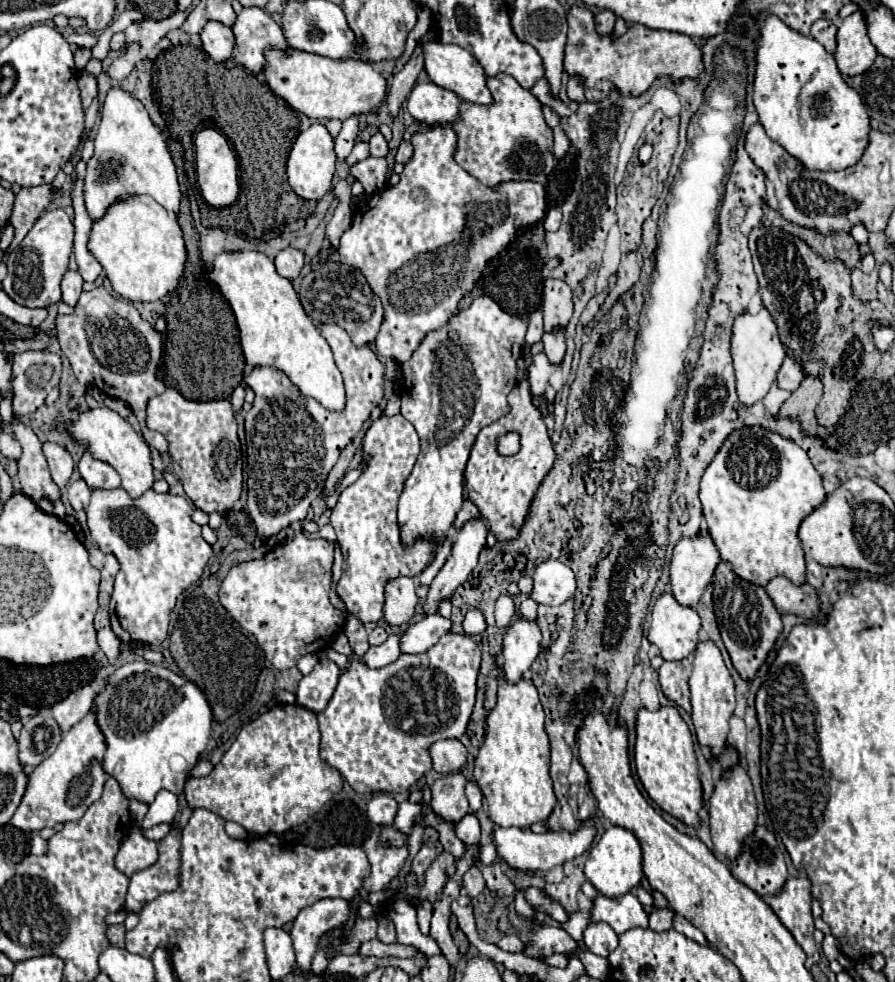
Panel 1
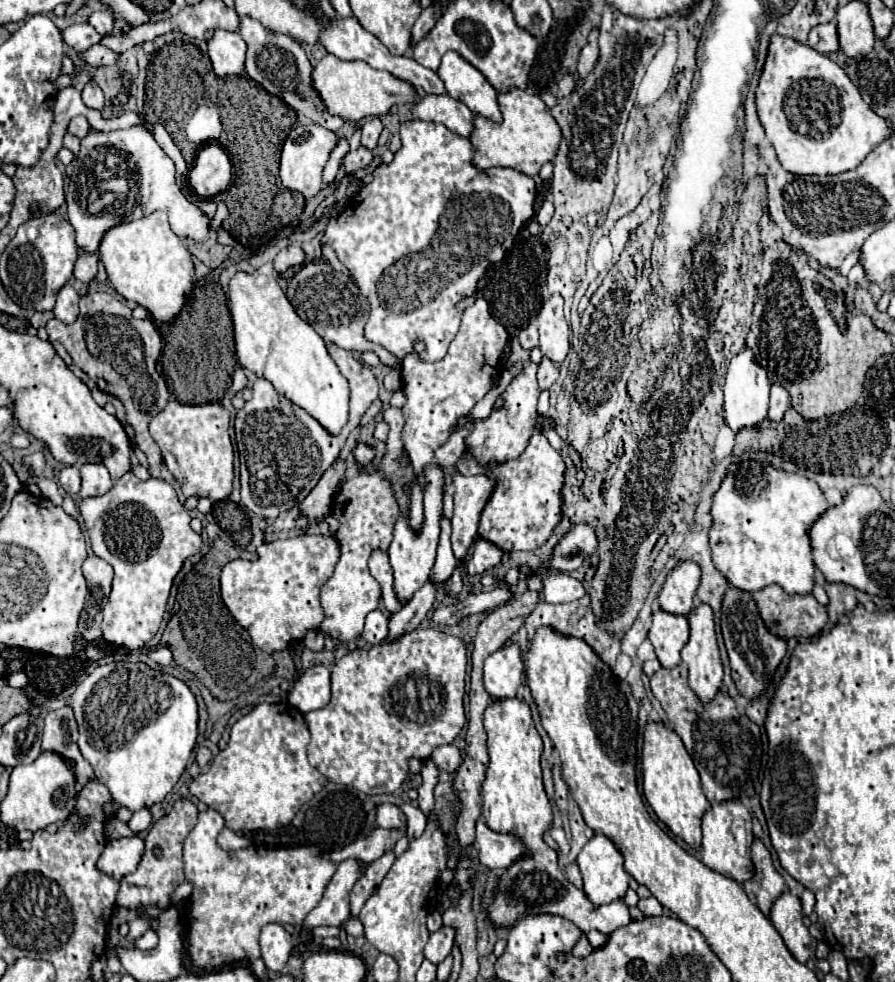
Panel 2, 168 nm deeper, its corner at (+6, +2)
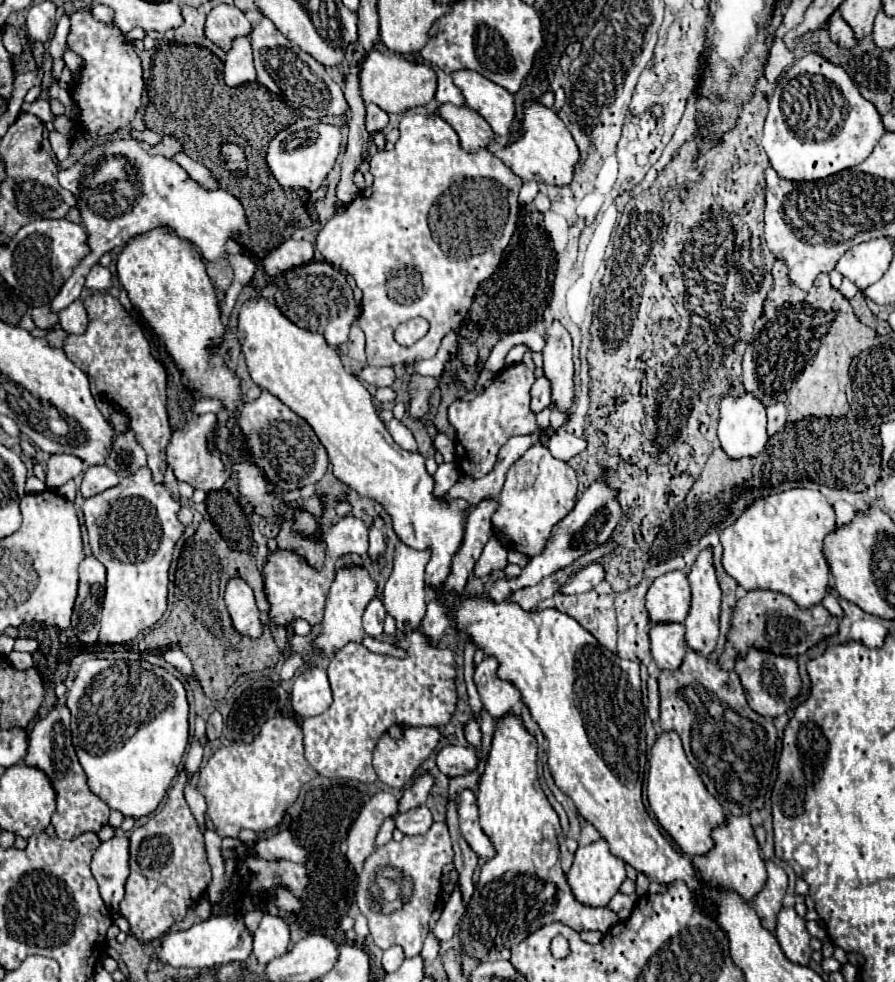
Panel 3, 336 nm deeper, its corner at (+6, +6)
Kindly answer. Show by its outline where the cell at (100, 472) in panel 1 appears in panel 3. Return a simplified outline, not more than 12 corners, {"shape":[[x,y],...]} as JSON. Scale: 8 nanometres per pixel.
{"shape":[[104,465],[86,469],[80,491],[88,499],[118,485]]}

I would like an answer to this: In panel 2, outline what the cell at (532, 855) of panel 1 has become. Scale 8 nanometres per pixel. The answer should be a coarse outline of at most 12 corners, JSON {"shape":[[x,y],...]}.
{"shape":[[476,821],[480,863],[508,869],[530,857],[518,835],[492,831]]}

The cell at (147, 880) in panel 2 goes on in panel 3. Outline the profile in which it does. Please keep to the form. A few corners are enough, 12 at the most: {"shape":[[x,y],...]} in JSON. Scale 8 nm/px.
{"shape":[[184,799],[130,833],[120,915],[140,943],[182,921],[212,879]]}

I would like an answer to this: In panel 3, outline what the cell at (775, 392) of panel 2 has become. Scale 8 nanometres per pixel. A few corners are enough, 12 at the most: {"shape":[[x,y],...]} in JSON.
{"shape":[[786,405],[768,409],[768,435],[778,433],[786,423]]}

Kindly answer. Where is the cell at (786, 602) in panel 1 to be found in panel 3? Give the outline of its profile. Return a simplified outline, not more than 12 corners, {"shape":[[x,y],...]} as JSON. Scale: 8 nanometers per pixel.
{"shape":[[748,591],[720,657],[798,657],[838,631],[822,605]]}

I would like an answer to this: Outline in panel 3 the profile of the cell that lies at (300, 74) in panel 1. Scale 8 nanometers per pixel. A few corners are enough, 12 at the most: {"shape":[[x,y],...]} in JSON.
{"shape":[[372,51],[360,93],[386,113],[426,105],[436,93],[428,63]]}

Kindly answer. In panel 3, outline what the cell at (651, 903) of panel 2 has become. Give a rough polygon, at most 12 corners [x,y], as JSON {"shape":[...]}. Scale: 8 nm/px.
{"shape":[[616,893],[608,901],[608,909],[618,913],[620,909],[632,909],[638,895]]}

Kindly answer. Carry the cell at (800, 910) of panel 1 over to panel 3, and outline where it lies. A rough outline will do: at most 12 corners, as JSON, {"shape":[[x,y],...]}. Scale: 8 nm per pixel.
{"shape":[[782,909],[776,939],[798,965],[810,963],[810,933],[794,909]]}

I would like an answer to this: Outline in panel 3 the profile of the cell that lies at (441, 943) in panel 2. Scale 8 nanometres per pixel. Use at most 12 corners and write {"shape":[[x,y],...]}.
{"shape":[[454,887],[434,935],[440,941],[454,937],[466,907]]}

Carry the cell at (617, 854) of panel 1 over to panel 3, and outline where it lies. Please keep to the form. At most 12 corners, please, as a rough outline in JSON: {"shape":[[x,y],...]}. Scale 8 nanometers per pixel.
{"shape":[[604,839],[578,847],[566,873],[582,905],[604,907],[626,879]]}

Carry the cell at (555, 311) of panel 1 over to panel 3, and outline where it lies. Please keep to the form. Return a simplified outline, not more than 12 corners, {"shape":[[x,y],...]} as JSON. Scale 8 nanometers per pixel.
{"shape":[[552,321],[544,355],[552,405],[568,415],[574,401],[572,339]]}

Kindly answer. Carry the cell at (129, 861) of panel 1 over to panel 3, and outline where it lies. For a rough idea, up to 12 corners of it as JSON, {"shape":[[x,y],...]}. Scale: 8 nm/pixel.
{"shape":[[126,835],[100,843],[92,875],[118,911],[130,875]]}

